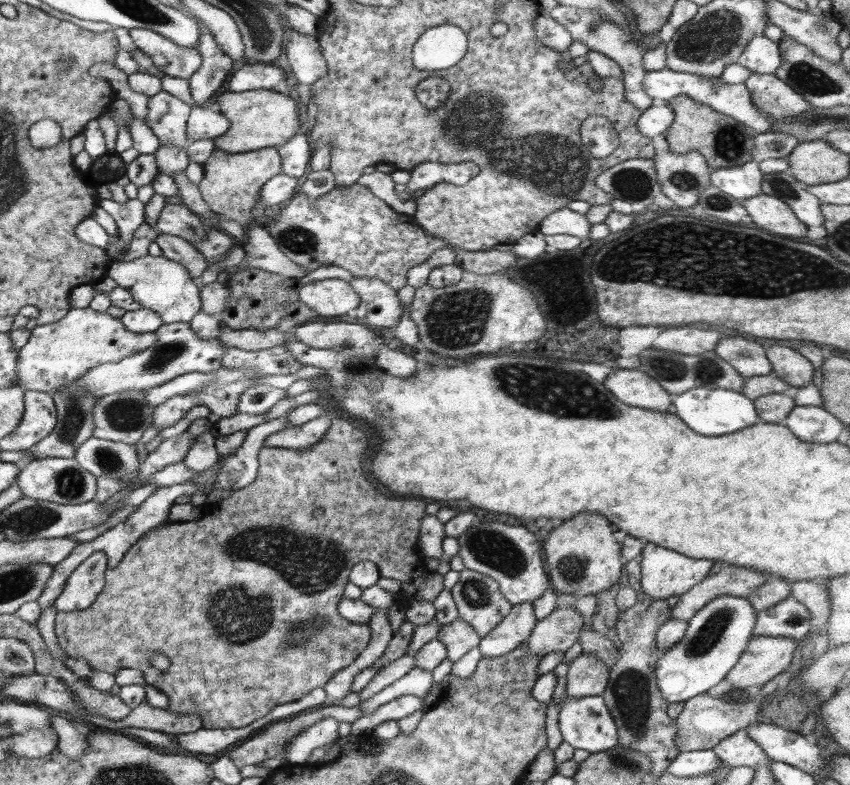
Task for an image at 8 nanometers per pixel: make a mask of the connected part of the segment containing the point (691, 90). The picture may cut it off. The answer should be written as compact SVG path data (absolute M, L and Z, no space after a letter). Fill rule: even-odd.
M664 68L663 70L646 71L646 75L642 79L642 86L644 86L646 94L654 100L654 106L684 93L695 101L710 106L712 110L720 112L724 116L730 116L730 118L742 123L753 133L772 131L772 124L758 114L757 108L752 103L752 95L750 95L750 91L748 91L744 83L722 84L722 82L710 82L710 77L708 76L675 72L674 70Z

